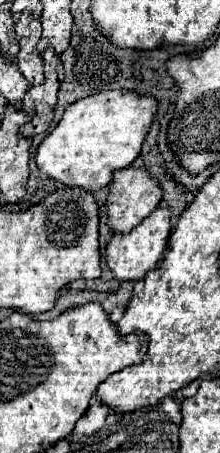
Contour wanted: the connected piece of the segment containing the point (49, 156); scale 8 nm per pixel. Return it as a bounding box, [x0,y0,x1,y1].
[35,90,157,192]

